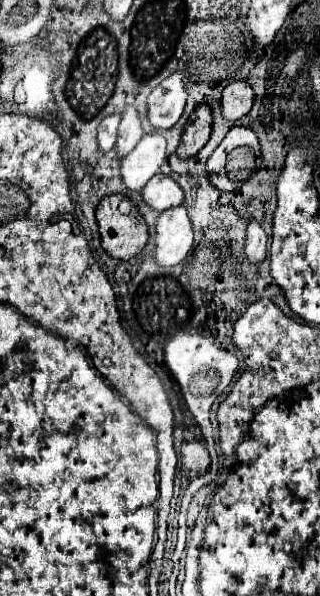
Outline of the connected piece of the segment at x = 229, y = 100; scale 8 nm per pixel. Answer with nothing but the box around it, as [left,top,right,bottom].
[220,81,254,121]

